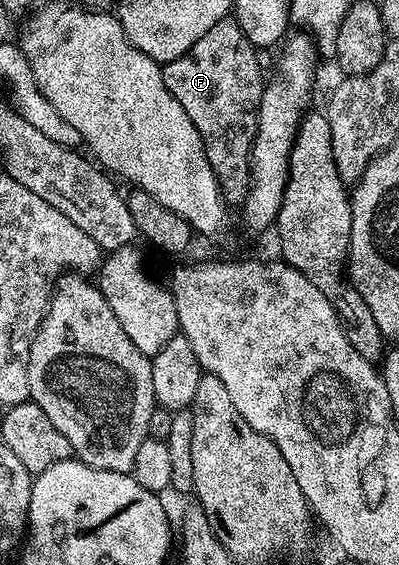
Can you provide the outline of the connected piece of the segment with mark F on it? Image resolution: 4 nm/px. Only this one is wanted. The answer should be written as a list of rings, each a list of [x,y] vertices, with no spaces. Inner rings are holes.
[[[236,19],[220,20],[183,54],[163,65],[167,90],[187,110],[187,118],[199,130],[205,143],[207,162],[217,176],[221,194],[229,206],[245,199],[251,183],[251,154],[257,133],[257,115],[265,93],[267,77],[261,73],[258,49],[243,34]]]

